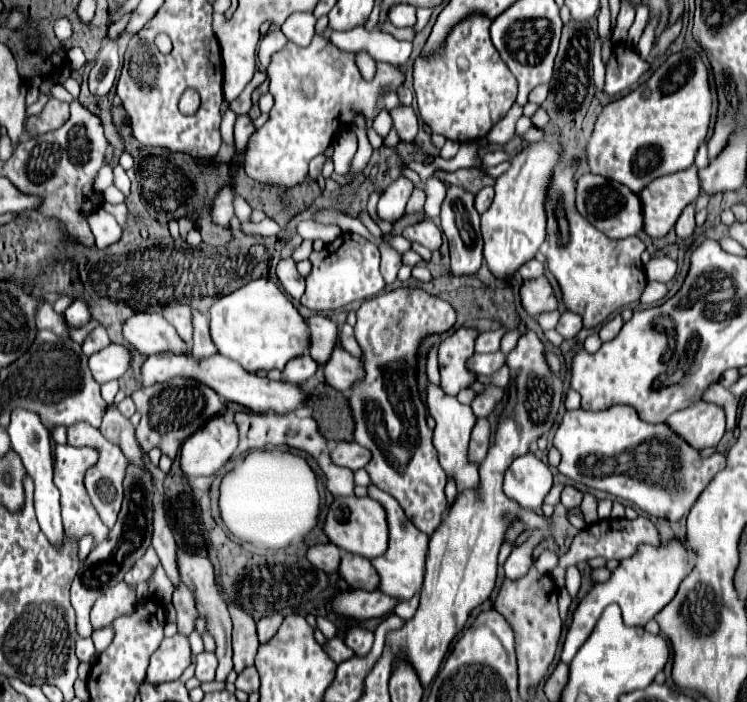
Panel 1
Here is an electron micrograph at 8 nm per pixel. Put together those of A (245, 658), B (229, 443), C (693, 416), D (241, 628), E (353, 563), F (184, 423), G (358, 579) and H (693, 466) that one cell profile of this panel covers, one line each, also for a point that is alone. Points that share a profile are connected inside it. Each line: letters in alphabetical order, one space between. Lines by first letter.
A D
B
C
E G
F
H

